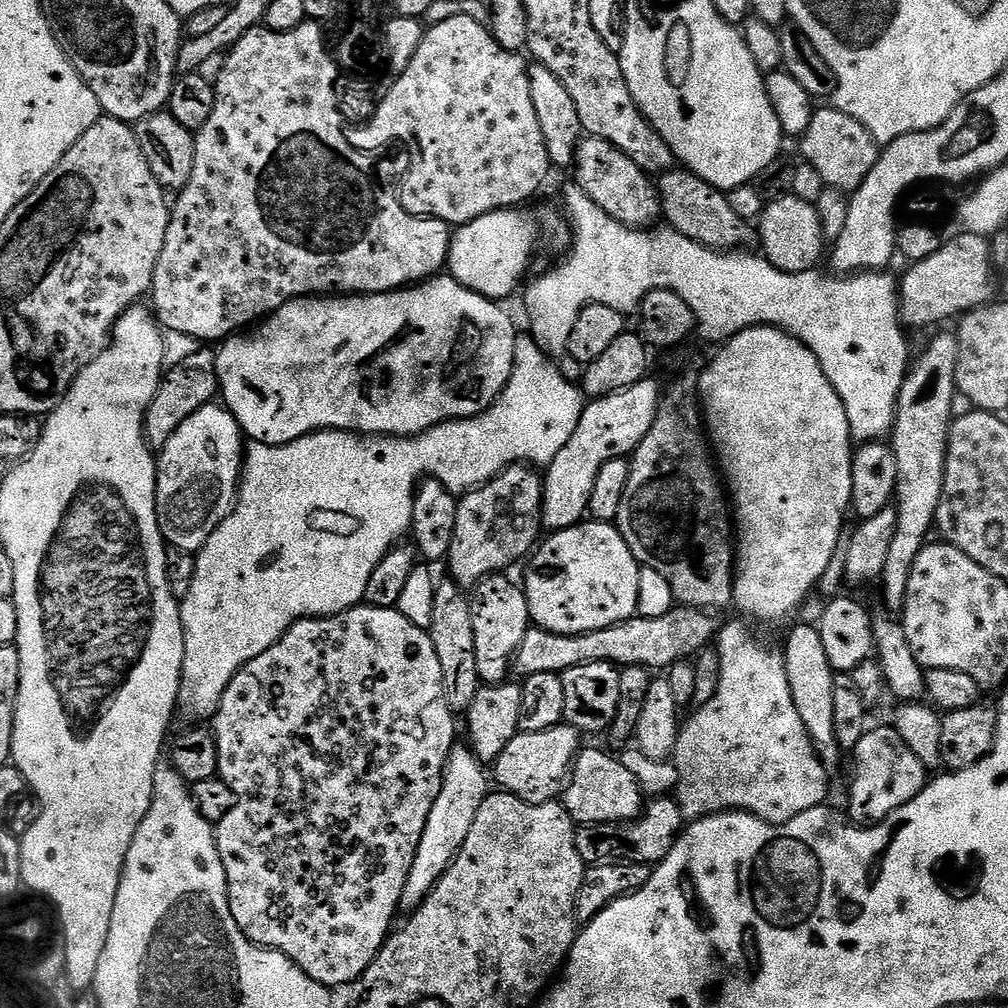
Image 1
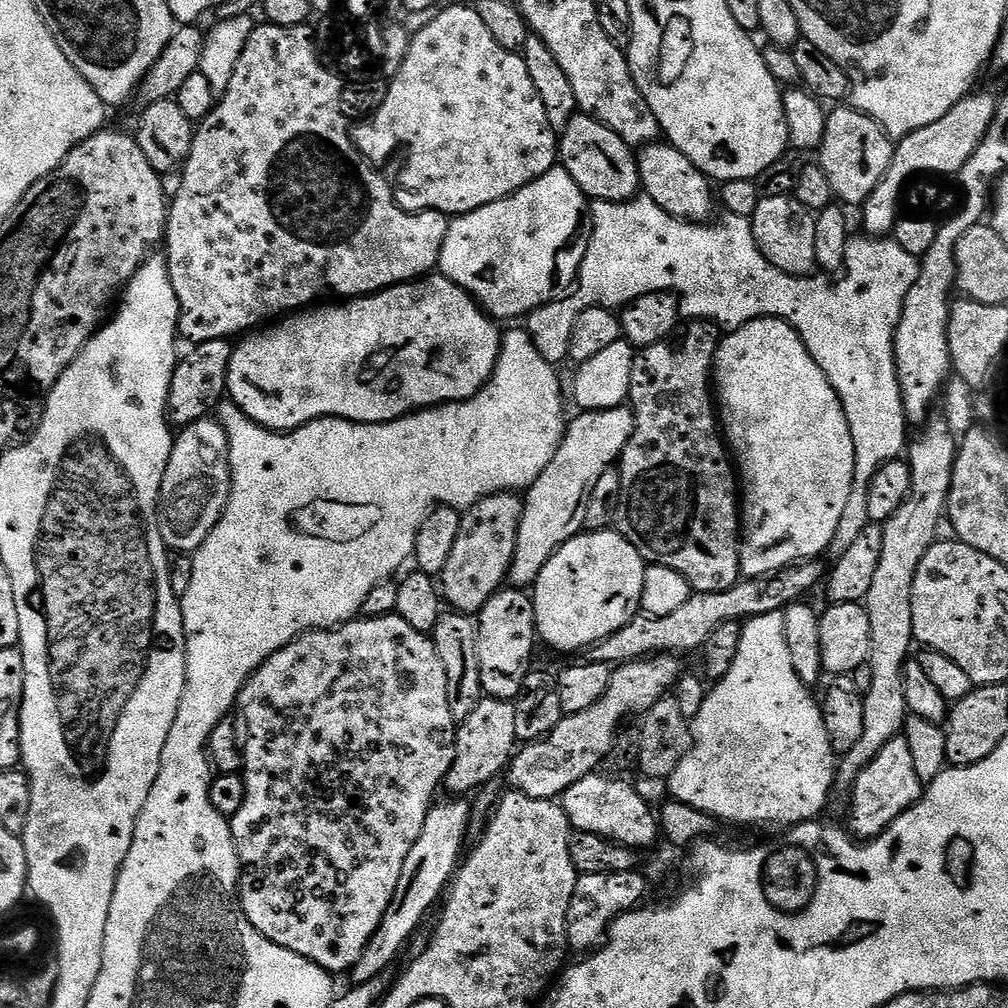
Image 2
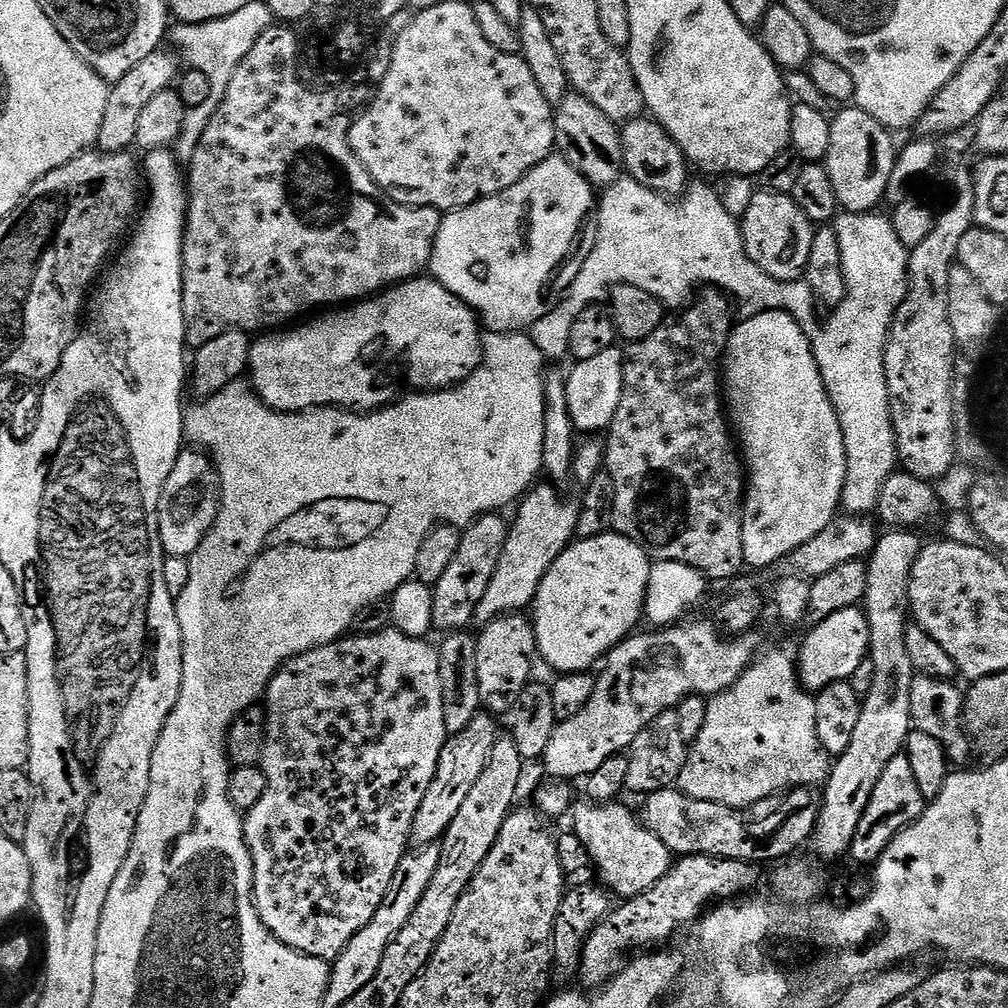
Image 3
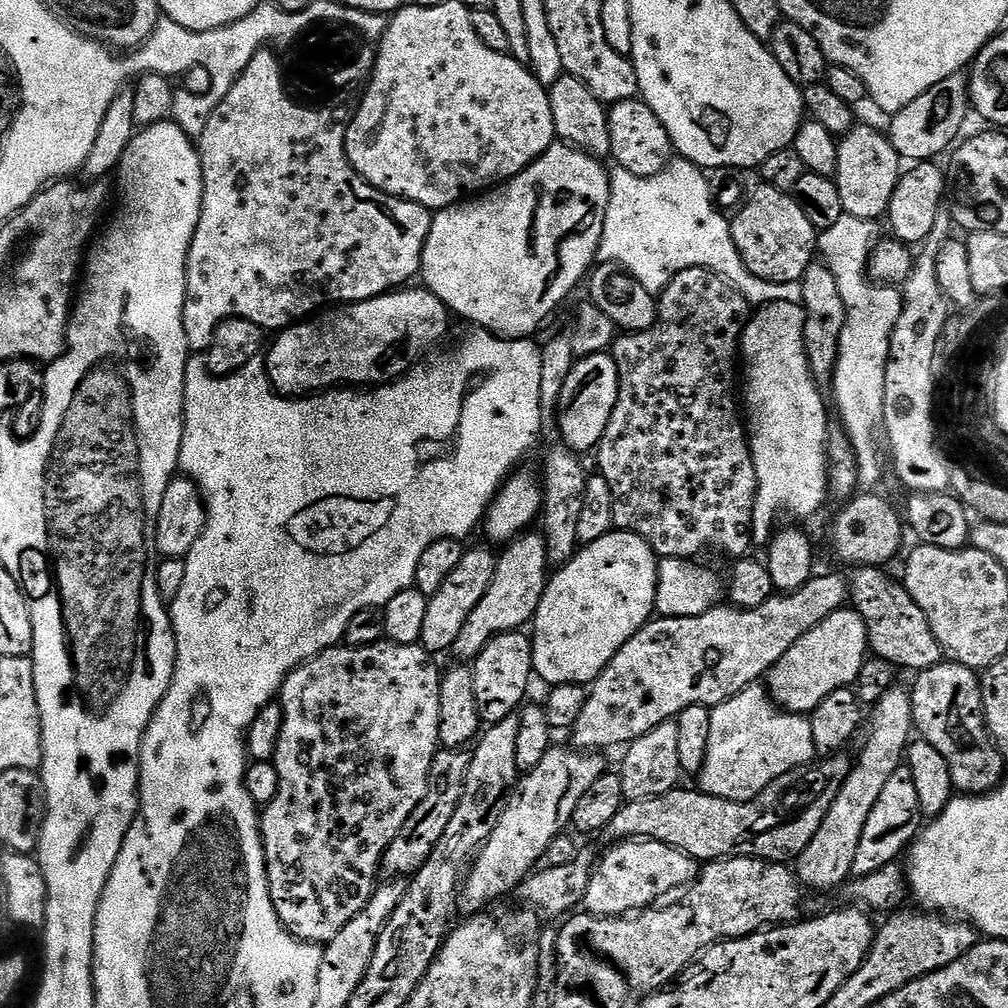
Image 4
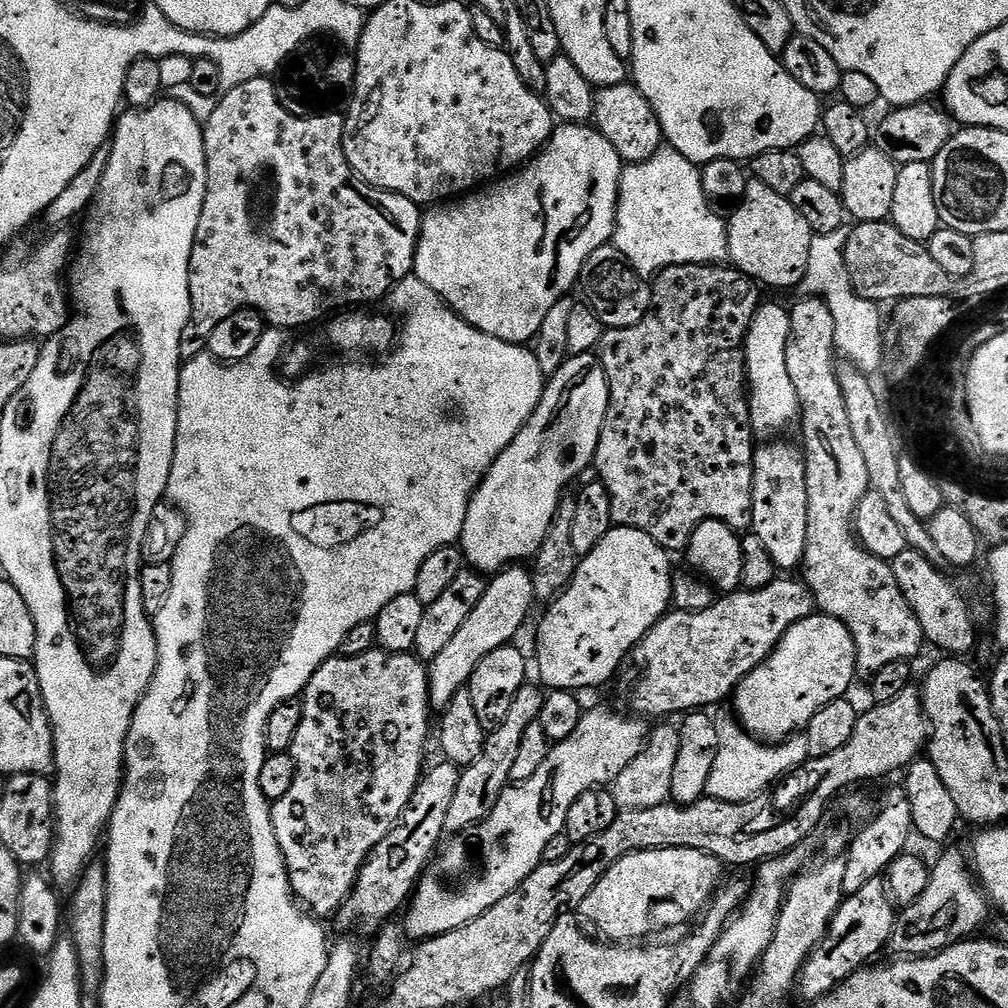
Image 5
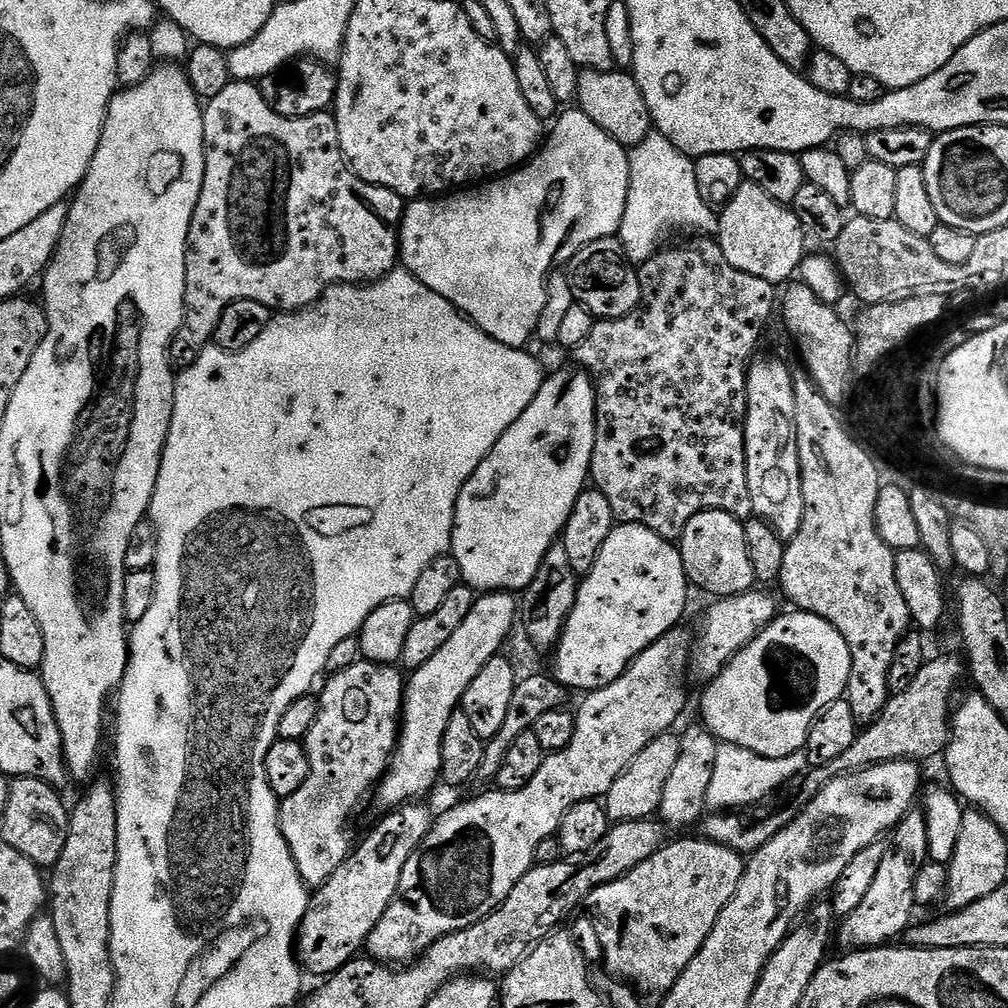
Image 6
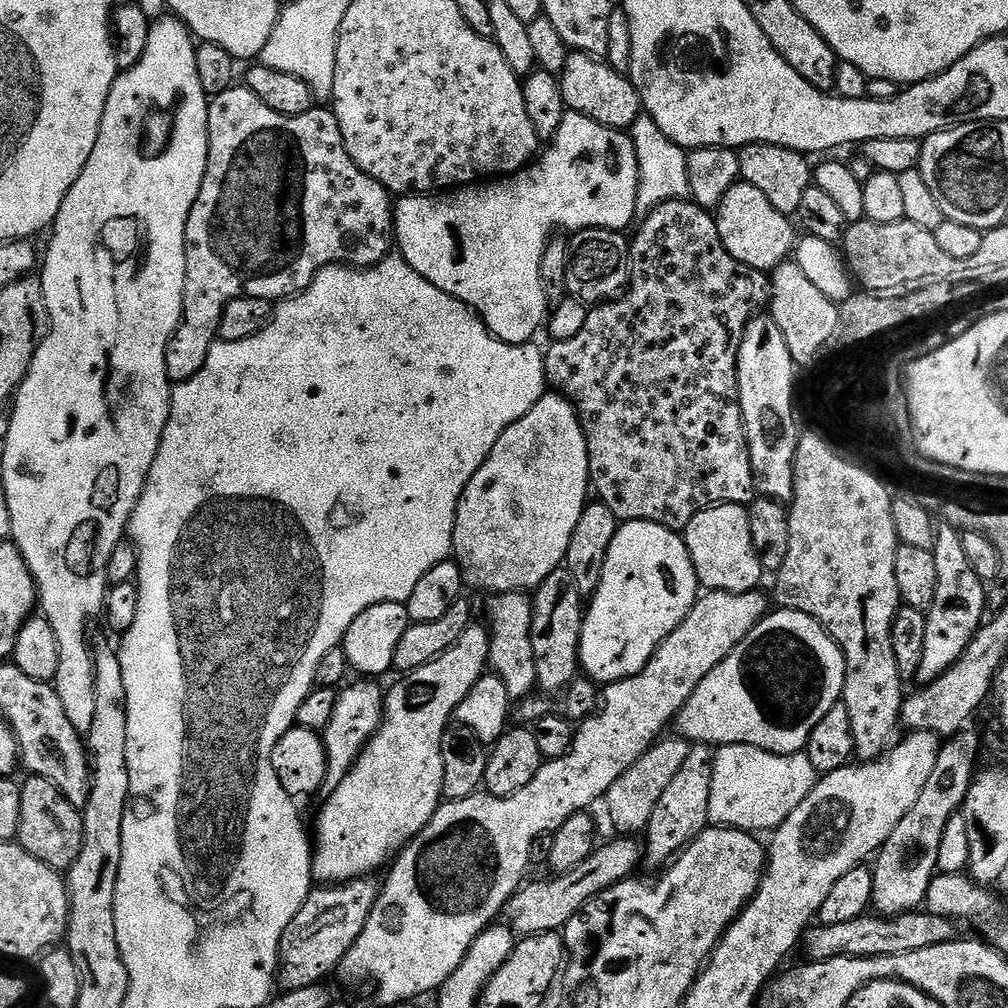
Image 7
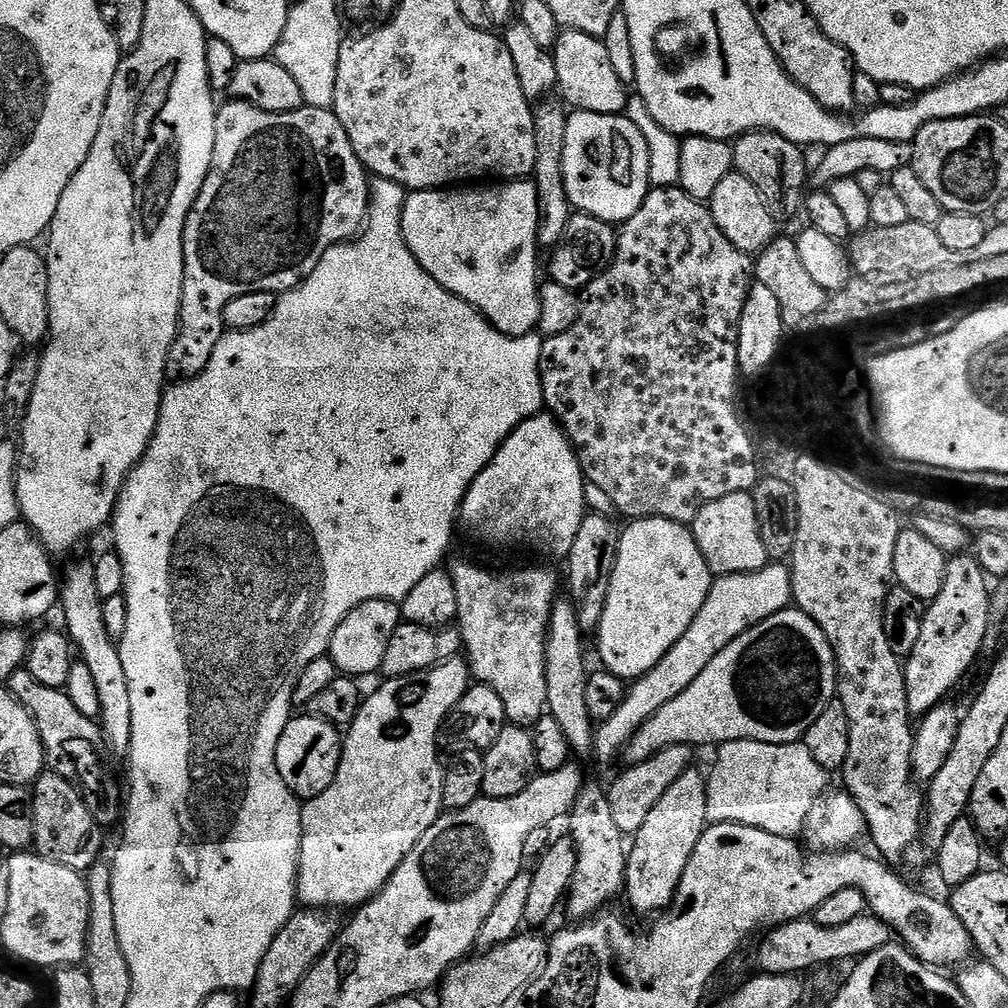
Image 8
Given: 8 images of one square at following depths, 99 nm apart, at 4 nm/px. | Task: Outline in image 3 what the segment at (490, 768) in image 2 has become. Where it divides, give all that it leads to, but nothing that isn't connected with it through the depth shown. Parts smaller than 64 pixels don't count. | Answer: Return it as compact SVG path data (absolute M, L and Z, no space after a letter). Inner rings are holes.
M482 710L474 718L470 718L470 726L466 726L466 730L449 735L438 760L434 782L430 782L430 790L426 790L426 798L422 798L418 814L414 814L411 843L416 848L425 848L428 844L437 843L450 826L450 822L458 818L462 801L470 795L474 782L478 782L482 770L486 770L486 762L490 762L494 746L502 739L502 728L500 732L496 720L495 715Z

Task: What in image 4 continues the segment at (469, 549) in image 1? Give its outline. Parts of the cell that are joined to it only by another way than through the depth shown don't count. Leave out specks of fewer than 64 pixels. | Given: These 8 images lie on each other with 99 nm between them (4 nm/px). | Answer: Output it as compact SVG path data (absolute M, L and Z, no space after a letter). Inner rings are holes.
M469 547L462 562L458 562L457 568L450 573L450 578L446 578L446 583L438 589L438 594L428 597L426 618L420 635L420 644L426 651L433 654L451 653L454 642L458 642L458 634L462 634L462 626L466 626L466 618L474 614L474 606L482 602L482 594L490 590L497 553L491 547L488 548Z

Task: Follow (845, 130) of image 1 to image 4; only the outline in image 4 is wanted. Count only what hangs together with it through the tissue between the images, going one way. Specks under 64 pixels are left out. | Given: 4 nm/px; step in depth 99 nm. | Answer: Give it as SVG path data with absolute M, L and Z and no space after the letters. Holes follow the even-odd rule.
M857 126L838 140L838 170L834 177L845 213L879 221L887 213L894 186L902 175L902 161L883 131Z

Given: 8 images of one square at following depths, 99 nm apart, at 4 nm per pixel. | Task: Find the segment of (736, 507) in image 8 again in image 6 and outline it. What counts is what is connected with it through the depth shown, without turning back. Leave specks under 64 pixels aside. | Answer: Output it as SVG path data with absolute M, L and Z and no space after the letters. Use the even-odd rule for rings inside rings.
M722 510L694 514L694 518L686 522L686 530L682 530L678 547L688 583L693 589L701 588L712 598L753 591L757 578L754 566L750 566L750 550L746 550L746 530L741 517Z

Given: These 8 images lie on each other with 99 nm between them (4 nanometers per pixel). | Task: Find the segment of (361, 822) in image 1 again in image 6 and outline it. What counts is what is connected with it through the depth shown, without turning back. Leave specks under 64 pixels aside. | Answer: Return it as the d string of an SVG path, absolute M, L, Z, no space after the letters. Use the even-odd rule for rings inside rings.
M361 662L350 666L341 672L333 672L327 677L328 685L321 692L318 692L320 701L320 709L318 710L318 718L314 718L314 726L310 726L310 734L306 734L306 738L302 741L306 750L306 758L308 759L308 773L306 774L306 782L302 782L302 786L298 786L298 790L294 790L294 794L283 797L280 805L280 829L288 843L290 854L294 858L294 862L298 866L298 874L309 886L319 886L325 884L330 878L330 874L334 874L334 870L338 870L338 866L342 866L342 862L346 862L346 858L351 856L354 851L354 839L352 840L352 832L348 829L348 823L352 820L352 815L360 808L360 803L367 796L373 795L374 789L379 785L380 779L388 770L388 765L392 762L392 756L396 753L396 742L400 738L400 721L404 711L404 689L406 687L405 677L400 677L401 669L391 664L370 664Z

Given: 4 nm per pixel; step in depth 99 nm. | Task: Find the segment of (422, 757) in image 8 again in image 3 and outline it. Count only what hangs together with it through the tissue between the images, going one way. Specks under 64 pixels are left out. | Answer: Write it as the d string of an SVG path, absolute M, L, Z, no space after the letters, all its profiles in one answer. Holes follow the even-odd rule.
M540 482L519 501L516 517L511 517L508 525L508 537L506 546L502 546L502 558L498 558L498 570L494 570L494 578L490 578L490 586L486 586L482 602L478 602L477 625L486 625L505 614L523 613L535 601L538 586L542 586L542 578L546 578L550 566L573 543L580 505L575 499L567 500L560 492L563 491L559 487Z

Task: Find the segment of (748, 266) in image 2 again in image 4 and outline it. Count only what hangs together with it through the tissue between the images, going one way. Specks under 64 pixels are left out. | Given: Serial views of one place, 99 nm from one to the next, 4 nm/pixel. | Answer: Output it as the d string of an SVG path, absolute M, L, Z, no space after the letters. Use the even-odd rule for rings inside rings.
M674 158L664 171L653 176L630 174L630 170L613 167L608 181L610 202L606 206L599 259L620 265L635 280L642 282L648 292L663 292L682 270L708 268L731 280L748 299L749 305L800 304L803 301L803 287L766 282L746 270L734 246L729 217L716 207L705 169L697 164ZM845 213L834 222L834 226L828 227L817 237L817 251L837 279L842 304L846 308L846 320L836 354L836 368L832 374L830 391L836 399L836 412L840 415L841 424L839 427L854 449L856 483L864 490L879 489L882 470L886 468L886 456L882 451L882 429L886 362L892 337L888 324L898 322L898 314L904 305L899 287L881 286L867 274L871 247L882 236L880 226L871 220Z

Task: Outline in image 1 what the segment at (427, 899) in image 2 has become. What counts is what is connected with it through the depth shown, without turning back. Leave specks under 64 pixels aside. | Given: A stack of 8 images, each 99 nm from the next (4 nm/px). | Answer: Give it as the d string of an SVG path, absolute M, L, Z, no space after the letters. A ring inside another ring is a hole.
M461 746L453 747L452 755L448 757L448 765L444 768L444 781L442 782L442 790L438 794L438 798L434 802L434 810L430 810L430 818L426 818L426 830L422 830L422 842L418 842L418 854L414 854L414 866L410 866L410 874L406 878L406 886L402 890L402 898L400 899L400 912L404 914L411 914L416 911L418 905L432 893L432 887L444 877L446 870L452 865L452 860L462 851L462 842L466 842L466 834L470 834L470 826L474 826L474 818L478 818L478 806L482 806L482 802L488 795L490 795L490 787L488 788L488 780L490 784L490 776L484 773L485 765L478 759L475 752L469 750L467 747Z

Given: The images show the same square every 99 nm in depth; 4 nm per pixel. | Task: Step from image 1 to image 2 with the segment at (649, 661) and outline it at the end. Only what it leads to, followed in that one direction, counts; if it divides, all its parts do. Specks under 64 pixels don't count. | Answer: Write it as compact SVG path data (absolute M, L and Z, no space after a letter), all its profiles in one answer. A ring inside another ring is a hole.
M819 559L797 562L784 566L767 578L741 579L740 583L730 586L730 590L721 592L692 592L678 610L665 616L646 616L638 614L622 630L610 634L602 642L593 644L587 649L586 656L591 663L619 666L629 664L632 660L643 660L657 654L699 653L704 647L706 638L723 624L747 622L756 616L778 612L789 604L799 601L816 583L823 581L826 568L820 565Z

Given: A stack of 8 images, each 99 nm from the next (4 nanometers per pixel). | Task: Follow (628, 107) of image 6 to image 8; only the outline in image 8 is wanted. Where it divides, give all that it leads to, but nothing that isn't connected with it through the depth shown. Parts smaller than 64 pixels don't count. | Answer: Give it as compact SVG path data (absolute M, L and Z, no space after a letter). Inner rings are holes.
M564 30L550 51L554 58L558 96L569 109L607 116L621 115L627 109L629 89L614 71L601 37Z

